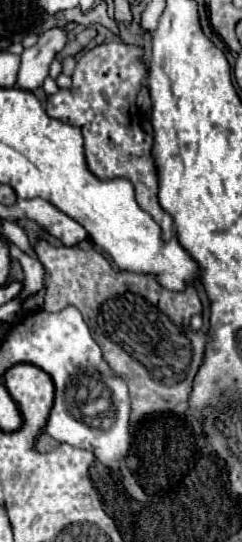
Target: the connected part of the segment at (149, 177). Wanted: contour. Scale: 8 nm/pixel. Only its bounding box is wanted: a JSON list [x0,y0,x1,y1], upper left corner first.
[46,41,172,239]

